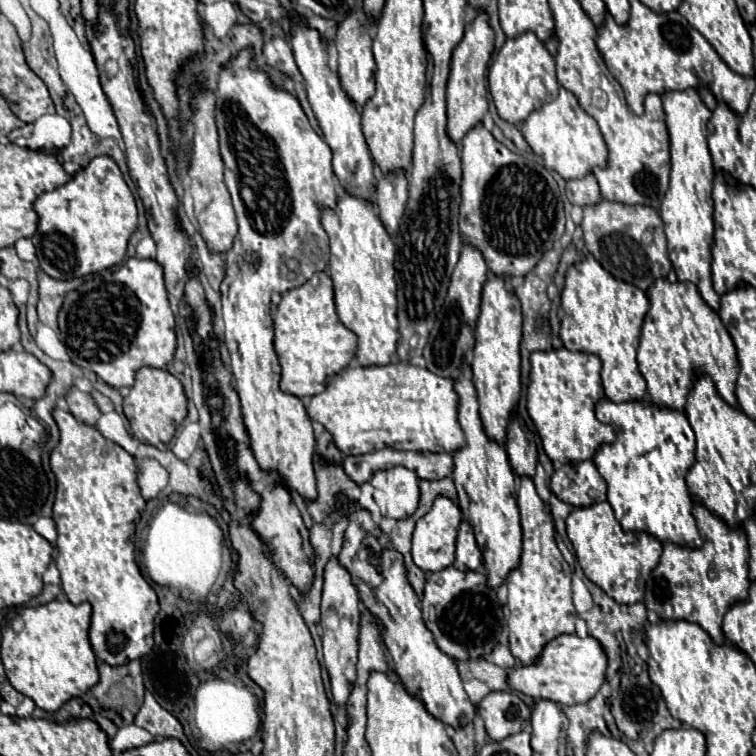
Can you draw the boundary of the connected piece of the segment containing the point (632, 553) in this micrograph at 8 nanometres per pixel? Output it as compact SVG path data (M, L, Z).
M600 501L590 507L574 507L566 519L566 529L576 557L592 583L596 583L618 603L632 605L644 599L646 579L658 565L662 553L662 543L656 537L648 533L624 531L616 521L608 501Z

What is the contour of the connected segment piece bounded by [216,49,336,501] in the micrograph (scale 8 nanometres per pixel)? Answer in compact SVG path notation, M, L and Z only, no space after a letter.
M244 49L238 53L236 59L230 61L230 65L226 65L220 73L220 81L218 81L218 99L216 99L216 123L218 123L218 135L220 135L220 153L222 153L222 159L224 159L224 165L226 165L226 171L224 171L224 181L226 181L226 187L232 195L232 203L234 203L234 209L236 209L236 217L238 217L238 235L236 235L236 241L234 241L234 247L226 253L226 263L228 263L228 269L226 269L226 277L222 281L222 317L224 317L224 343L226 343L226 349L228 349L228 355L230 355L230 367L232 367L232 375L236 379L236 391L238 391L238 397L240 397L240 403L242 403L242 419L244 419L244 425L246 425L246 431L248 431L248 437L250 437L250 447L252 447L252 453L258 461L258 465L264 469L264 471L276 471L284 485L292 491L296 491L300 497L304 497L306 501L316 501L316 477L314 477L314 465L312 465L312 457L314 457L314 447L316 447L316 439L314 439L314 431L312 431L312 421L308 419L306 415L306 409L302 405L302 401L298 397L292 397L288 393L282 393L278 383L280 383L280 363L278 363L278 355L274 351L274 343L272 343L272 323L270 323L270 297L272 293L284 293L284 291L290 291L298 285L302 285L306 279L310 279L314 273L318 271L326 271L328 269L328 257L330 257L330 251L328 251L328 235L322 227L322 211L324 209L334 209L336 207L336 181L334 181L334 173L332 173L332 151L328 147L328 143L316 135L316 131L310 127L298 99L286 91L278 91L272 81L266 77L266 73L260 73L256 69L250 67L250 61L252 61L252 51L250 49Z

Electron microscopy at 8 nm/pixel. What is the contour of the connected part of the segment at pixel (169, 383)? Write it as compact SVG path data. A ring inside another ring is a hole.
M142 367L136 373L136 383L130 389L130 393L124 397L124 415L130 421L132 433L138 441L148 443L148 445L158 445L168 443L176 431L176 427L182 423L186 417L186 395L182 389L182 383L170 375L164 369L154 369L154 367Z

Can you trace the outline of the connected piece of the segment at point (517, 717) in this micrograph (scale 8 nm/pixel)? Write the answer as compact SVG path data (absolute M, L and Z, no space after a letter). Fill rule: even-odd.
M508 691L488 693L480 705L478 713L486 723L486 733L494 741L502 741L514 733L528 729L528 707L522 699Z

